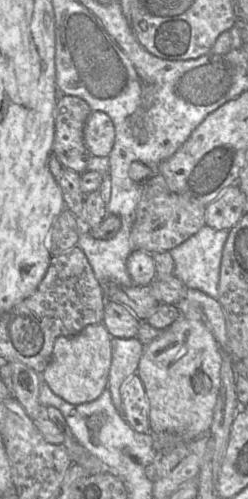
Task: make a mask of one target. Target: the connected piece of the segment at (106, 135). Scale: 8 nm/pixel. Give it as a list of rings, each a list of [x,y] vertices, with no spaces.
[[[92,111],[84,127],[84,142],[90,156],[109,156],[115,141],[115,129],[110,117],[102,111]]]

